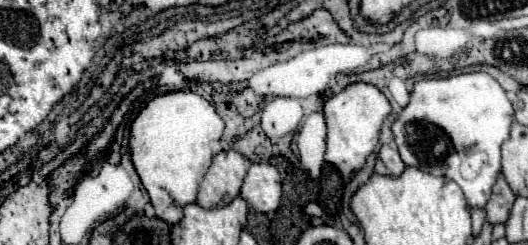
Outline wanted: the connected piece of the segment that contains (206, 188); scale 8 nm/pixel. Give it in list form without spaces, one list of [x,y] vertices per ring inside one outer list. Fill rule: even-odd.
[[[234,149],[220,151],[204,175],[198,187],[196,203],[200,207],[218,207],[232,201],[242,187],[242,179],[248,171],[248,159]]]

